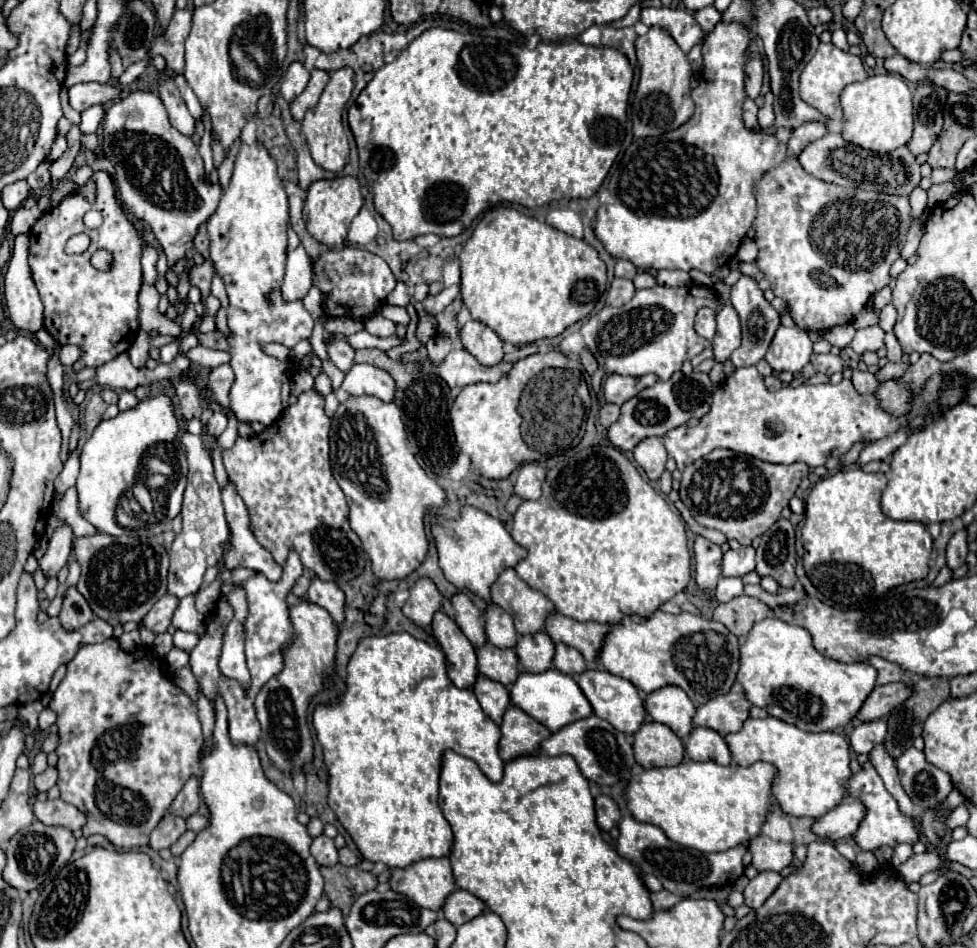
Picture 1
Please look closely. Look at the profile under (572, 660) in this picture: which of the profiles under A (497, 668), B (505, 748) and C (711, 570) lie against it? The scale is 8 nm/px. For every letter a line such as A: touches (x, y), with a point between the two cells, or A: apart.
A: apart
B: apart
C: apart

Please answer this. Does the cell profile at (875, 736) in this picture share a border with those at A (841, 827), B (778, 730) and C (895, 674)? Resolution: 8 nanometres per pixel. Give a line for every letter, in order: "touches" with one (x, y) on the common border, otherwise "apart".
A: apart
B: touches (848, 743)
C: apart

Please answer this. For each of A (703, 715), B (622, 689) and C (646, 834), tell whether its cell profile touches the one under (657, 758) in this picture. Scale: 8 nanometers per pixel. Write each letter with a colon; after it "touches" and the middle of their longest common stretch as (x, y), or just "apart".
A: apart
B: touches (639, 727)
C: apart

